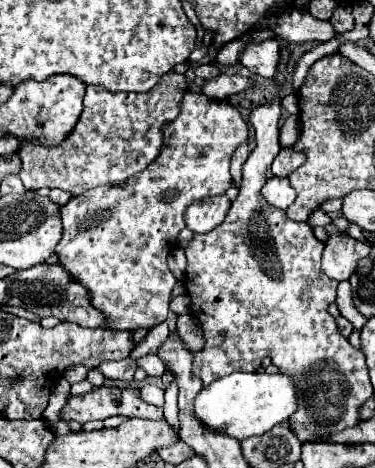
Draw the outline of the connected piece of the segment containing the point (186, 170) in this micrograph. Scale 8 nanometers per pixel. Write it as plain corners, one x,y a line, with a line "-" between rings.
187,92
183,98
181,116
167,124
163,130
165,144
159,160
149,164
143,172
131,176
131,180
113,186
97,186
71,198
61,206
63,236
55,246
59,264
89,292
91,306
103,312
105,330
129,330
129,328
155,328
167,320
171,290
175,276
167,268
167,256
177,248
177,234
185,228
183,214
193,200
225,194
231,186
229,160
235,148
247,140
249,126
241,114
223,100
213,100
203,94

